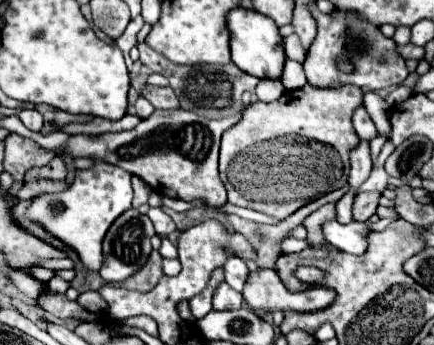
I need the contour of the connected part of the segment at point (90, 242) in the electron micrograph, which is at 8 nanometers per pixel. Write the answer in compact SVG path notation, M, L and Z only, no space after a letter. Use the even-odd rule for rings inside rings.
M96 159L96 167L76 173L76 179L72 181L70 189L62 193L42 193L34 197L32 207L28 207L26 211L26 217L42 225L50 235L58 237L64 245L74 249L86 269L98 271L102 267L102 239L108 227L120 213L130 209L132 203L130 177L132 175L122 167Z

